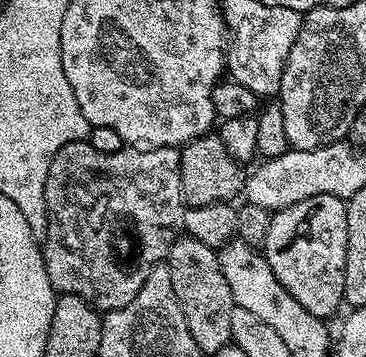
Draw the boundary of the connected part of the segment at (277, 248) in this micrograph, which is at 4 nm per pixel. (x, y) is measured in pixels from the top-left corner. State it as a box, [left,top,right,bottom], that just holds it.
[264,195,348,319]

